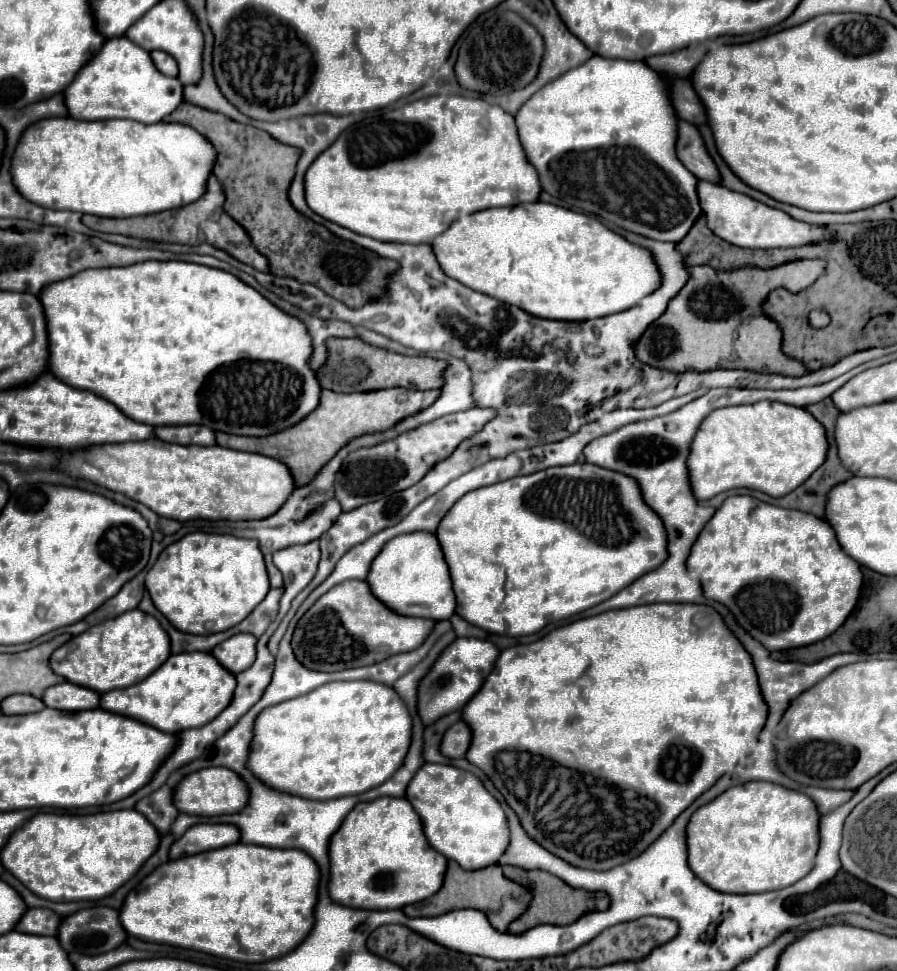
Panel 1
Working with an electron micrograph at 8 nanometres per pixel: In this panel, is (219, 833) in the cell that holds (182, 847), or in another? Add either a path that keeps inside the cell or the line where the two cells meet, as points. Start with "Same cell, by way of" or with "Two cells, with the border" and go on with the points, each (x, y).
Same cell, by way of (215, 828)

